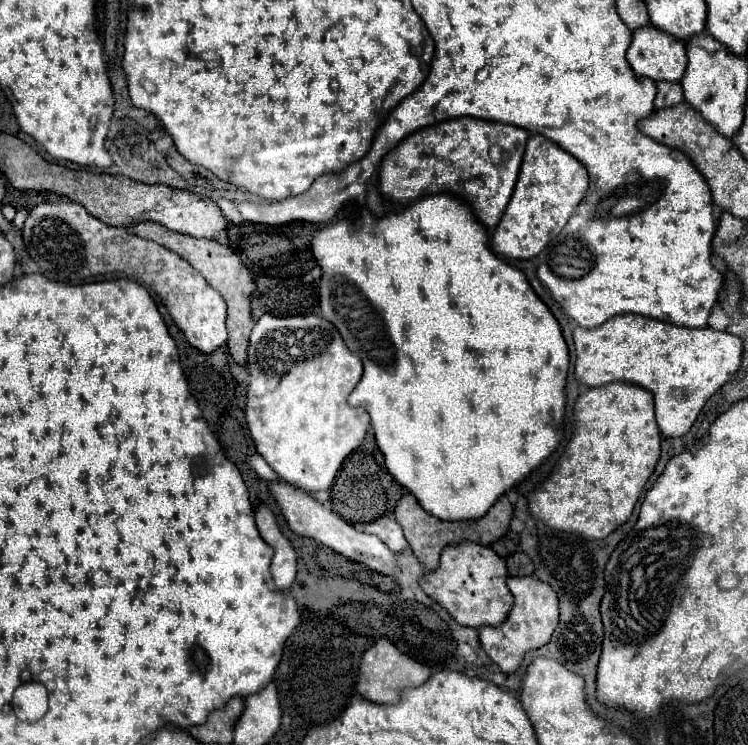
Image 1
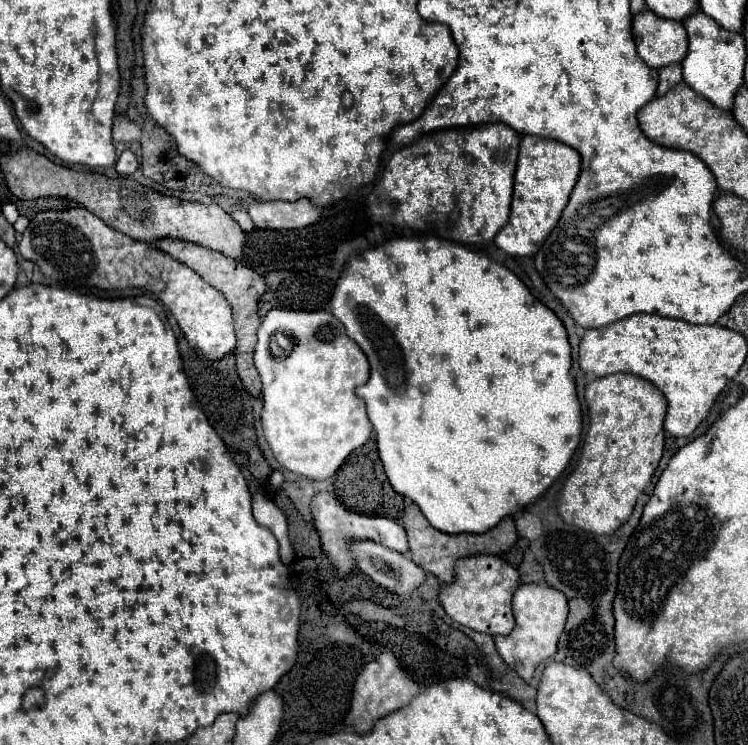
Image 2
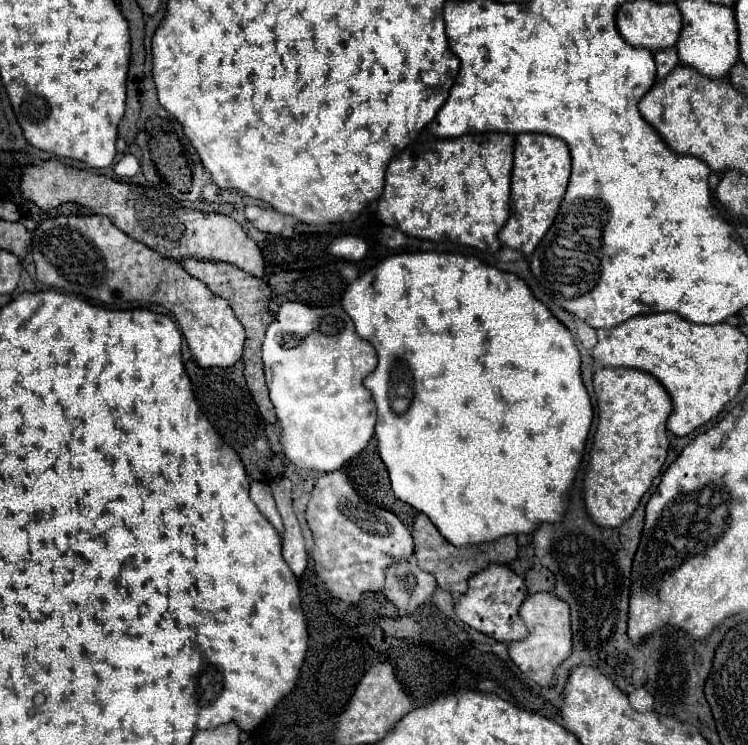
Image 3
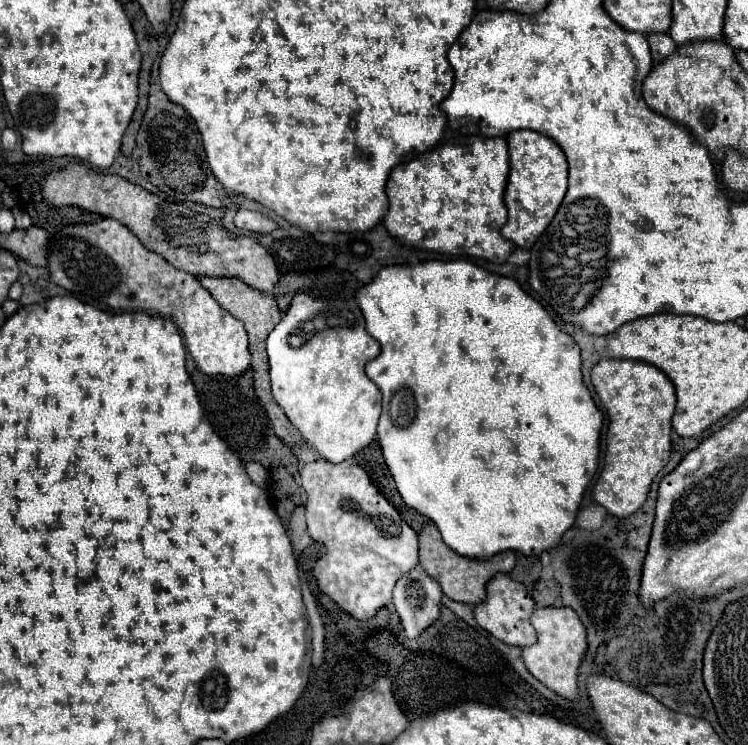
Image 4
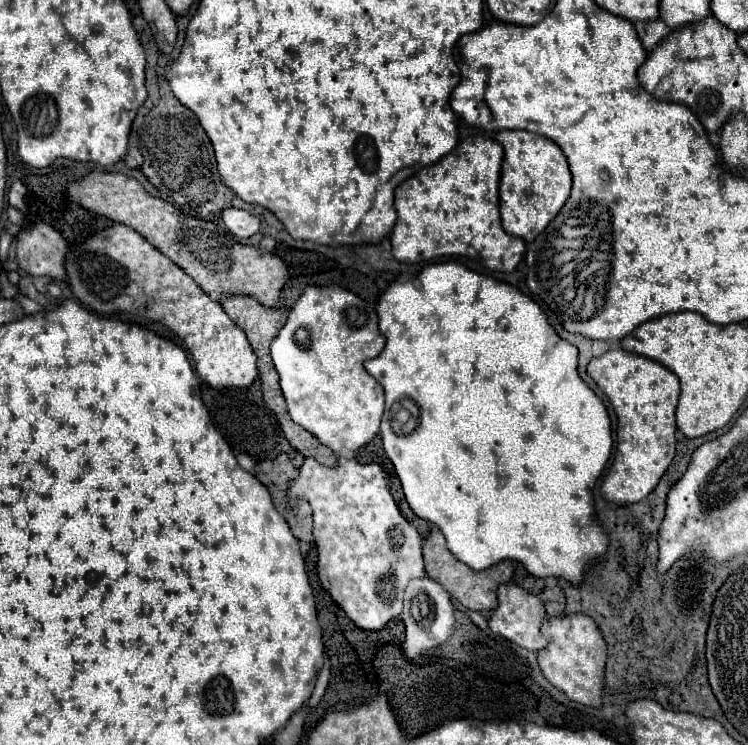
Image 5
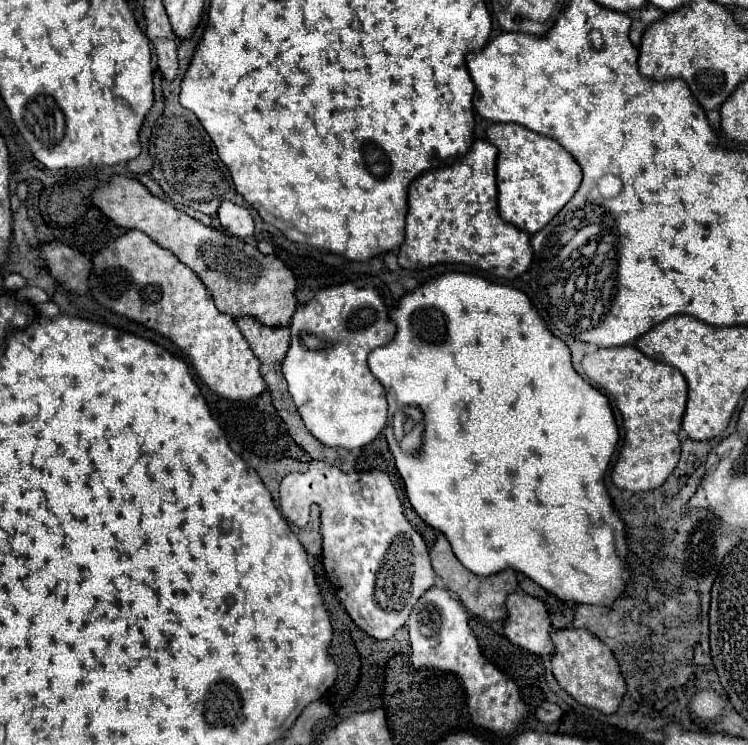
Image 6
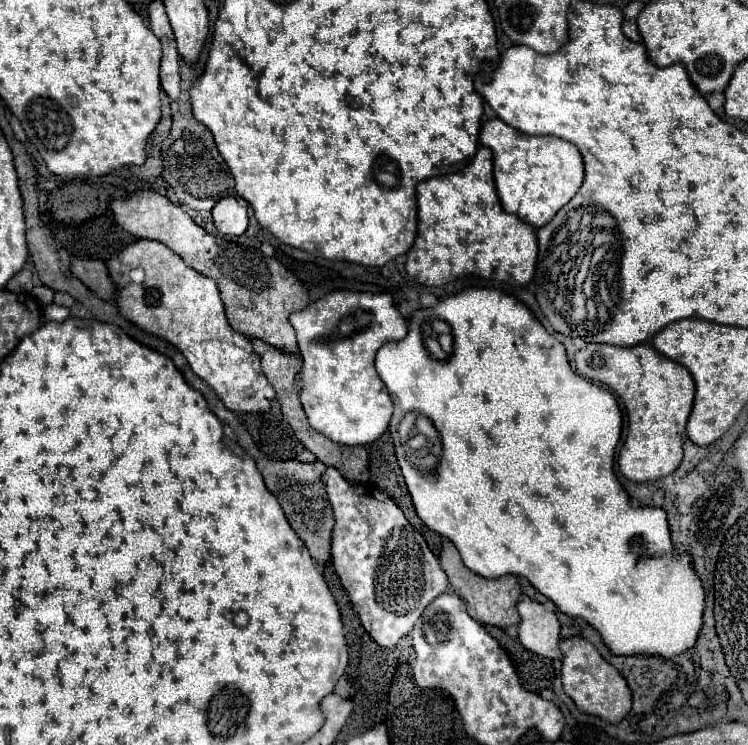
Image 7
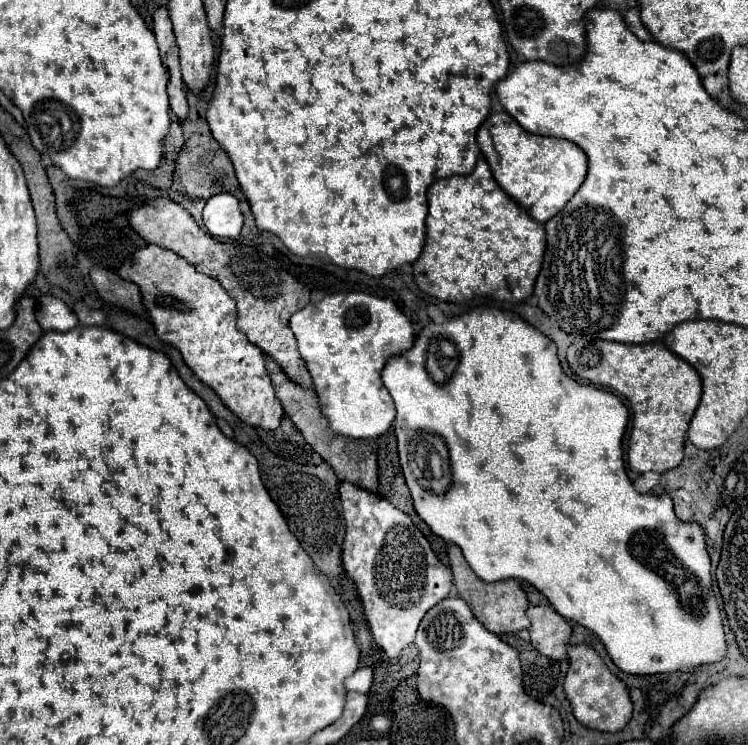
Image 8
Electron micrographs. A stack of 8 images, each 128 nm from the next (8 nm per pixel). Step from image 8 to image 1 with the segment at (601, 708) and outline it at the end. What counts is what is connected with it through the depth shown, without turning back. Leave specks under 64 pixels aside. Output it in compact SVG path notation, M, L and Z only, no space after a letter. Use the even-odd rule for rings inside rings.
M532 576L524 578L508 578L508 588L514 594L514 606L508 620L502 626L484 626L480 628L480 642L486 654L500 666L502 672L516 672L524 660L524 654L530 650L538 650L552 638L556 630L560 608L558 596L550 588L550 584L536 580Z

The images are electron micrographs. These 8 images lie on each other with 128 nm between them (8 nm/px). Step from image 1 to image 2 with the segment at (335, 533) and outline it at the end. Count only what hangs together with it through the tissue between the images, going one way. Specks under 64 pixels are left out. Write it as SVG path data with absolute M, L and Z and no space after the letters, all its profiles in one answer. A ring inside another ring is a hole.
M376 542L350 544L360 572L368 574L378 586L398 596L412 594L426 582L426 572L410 558Z

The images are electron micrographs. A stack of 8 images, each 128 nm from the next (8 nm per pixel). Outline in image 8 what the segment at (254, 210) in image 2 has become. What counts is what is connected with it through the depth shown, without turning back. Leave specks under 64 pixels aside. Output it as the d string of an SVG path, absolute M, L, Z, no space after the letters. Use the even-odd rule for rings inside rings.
M216 194L204 206L204 224L212 236L238 238L242 230L242 212L238 198L232 194Z

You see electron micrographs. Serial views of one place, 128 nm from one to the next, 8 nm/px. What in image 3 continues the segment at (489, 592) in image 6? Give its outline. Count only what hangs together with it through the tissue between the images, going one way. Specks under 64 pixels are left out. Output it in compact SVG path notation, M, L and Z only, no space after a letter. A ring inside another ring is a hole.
M420 512L414 518L414 544L416 544L414 554L416 554L418 566L424 572L430 572L436 578L440 588L444 588L446 592L452 592L456 596L462 596L468 590L468 578L470 576L488 568L488 564L510 564L518 552L516 536L504 536L504 538L498 538L496 542L486 542L480 546L456 548L456 546L448 544L448 540L436 530L436 526L430 522L430 518L426 514L420 514Z

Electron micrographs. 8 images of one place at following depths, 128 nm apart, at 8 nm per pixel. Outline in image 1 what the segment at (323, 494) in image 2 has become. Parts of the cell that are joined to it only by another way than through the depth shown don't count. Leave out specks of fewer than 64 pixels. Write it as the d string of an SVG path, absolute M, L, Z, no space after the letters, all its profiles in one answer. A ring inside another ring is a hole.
M382 516L382 518L374 520L372 524L364 524L362 530L368 534L376 534L382 542L388 544L388 548L392 552L404 552L408 548L408 542L402 534L402 528L394 520L394 516Z

